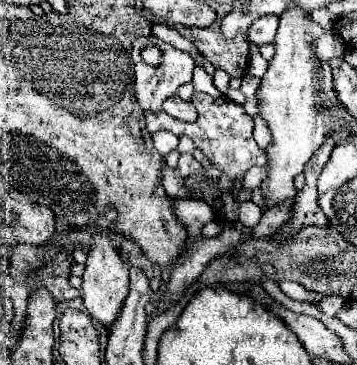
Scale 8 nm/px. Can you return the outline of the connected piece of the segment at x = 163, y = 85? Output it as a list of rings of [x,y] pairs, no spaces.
[[[142,36],[142,38],[136,38],[136,40],[132,42],[131,58],[134,63],[135,72],[134,94],[138,106],[140,106],[144,112],[160,112],[164,100],[168,100],[170,96],[174,96],[176,90],[178,90],[182,84],[188,84],[188,82],[192,80],[194,60],[190,58],[190,54],[186,54],[186,52],[182,52],[182,50],[176,50],[176,48],[172,48],[172,46],[168,44],[168,46],[162,48],[162,50],[164,50],[164,58],[162,58],[160,66],[158,66],[158,68],[152,68],[152,66],[144,64],[142,58],[140,58],[140,50],[142,50],[144,46],[150,46],[150,44],[152,44],[152,42],[150,42],[150,36],[148,36],[148,38]]]

